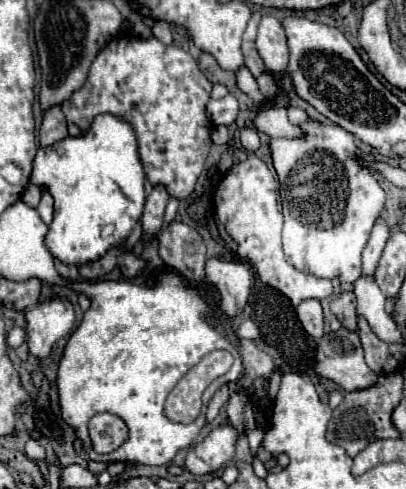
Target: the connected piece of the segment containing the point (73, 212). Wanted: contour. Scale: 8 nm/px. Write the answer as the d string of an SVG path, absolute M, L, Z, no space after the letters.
M112 114L96 116L90 130L80 138L68 136L52 146L38 148L30 182L44 186L50 190L50 194L54 194L54 218L48 224L46 248L50 248L50 254L54 258L72 266L94 262L102 258L110 248L122 244L140 220L146 202L146 176L138 160L136 134L128 122L118 120Z

